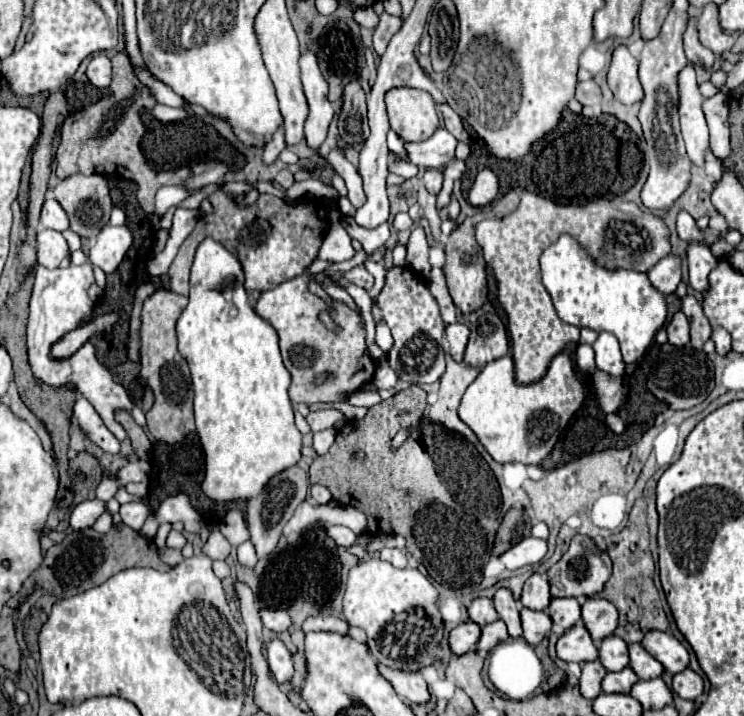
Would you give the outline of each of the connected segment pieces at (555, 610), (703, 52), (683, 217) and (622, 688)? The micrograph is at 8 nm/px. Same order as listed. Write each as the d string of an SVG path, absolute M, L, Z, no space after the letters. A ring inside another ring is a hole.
M553 598L547 608L547 614L557 626L569 630L581 620L581 606L575 598Z
M695 18L689 20L687 32L685 32L685 54L689 58L691 64L695 66L703 66L703 68L713 68L715 62L715 54L711 50L707 50L699 38L697 38L697 28L695 28Z
M681 210L677 216L677 232L683 240L707 240L709 244L715 244L719 240L717 236L705 236L703 230L699 230L697 222L685 210Z
M625 666L623 670L619 672L607 672L605 678L603 678L603 692L607 694L613 694L613 692L621 692L621 694L629 694L631 686L637 682L637 674Z

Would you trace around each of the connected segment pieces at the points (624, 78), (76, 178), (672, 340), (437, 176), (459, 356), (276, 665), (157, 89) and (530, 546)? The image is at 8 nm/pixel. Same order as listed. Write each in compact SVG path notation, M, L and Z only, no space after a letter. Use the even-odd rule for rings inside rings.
M619 46L613 52L607 82L615 98L623 104L635 104L641 102L643 98L641 82L637 78L637 66L639 66L637 58L633 58L625 46Z
M73 174L55 186L55 198L67 212L67 216L71 220L71 230L77 232L81 238L93 238L101 232L103 226L109 224L109 214L111 214L113 202L109 196L109 184L103 176Z
M677 312L667 326L669 344L673 346L687 346L689 344L689 320L683 312Z
M427 170L423 176L423 184L425 184L429 194L437 196L441 192L441 186L443 186L443 172L441 170Z
M451 324L445 328L445 336L447 336L447 346L449 346L449 354L453 356L455 362L463 360L463 352L467 346L467 338L469 338L469 328L465 324Z
M273 638L271 644L267 644L267 658L269 658L269 668L279 684L285 684L293 678L291 652L279 638Z
M139 70L137 76L139 76L139 80L153 92L153 96L157 98L159 104L167 104L167 106L183 106L183 98L177 96L169 86L161 84L159 80L155 80L147 70Z
M523 538L519 544L509 548L499 556L499 560L505 564L507 570L517 570L521 566L531 566L543 560L547 552L547 542L541 538Z

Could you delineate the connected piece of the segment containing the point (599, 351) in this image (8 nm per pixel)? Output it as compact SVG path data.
M599 332L599 338L593 342L593 350L595 350L595 362L597 362L599 370L603 370L611 376L623 376L625 362L621 358L619 342L613 334Z

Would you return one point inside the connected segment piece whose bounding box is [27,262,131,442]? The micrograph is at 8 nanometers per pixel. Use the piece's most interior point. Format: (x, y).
(68, 306)

